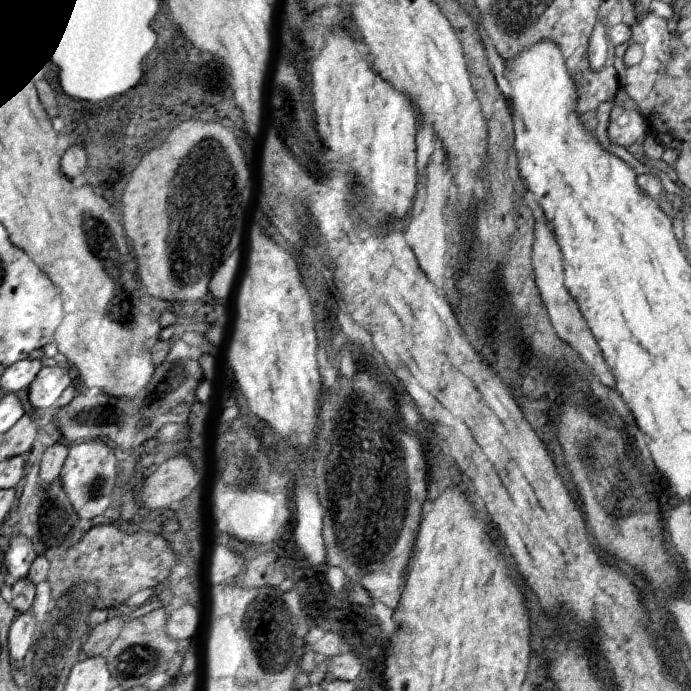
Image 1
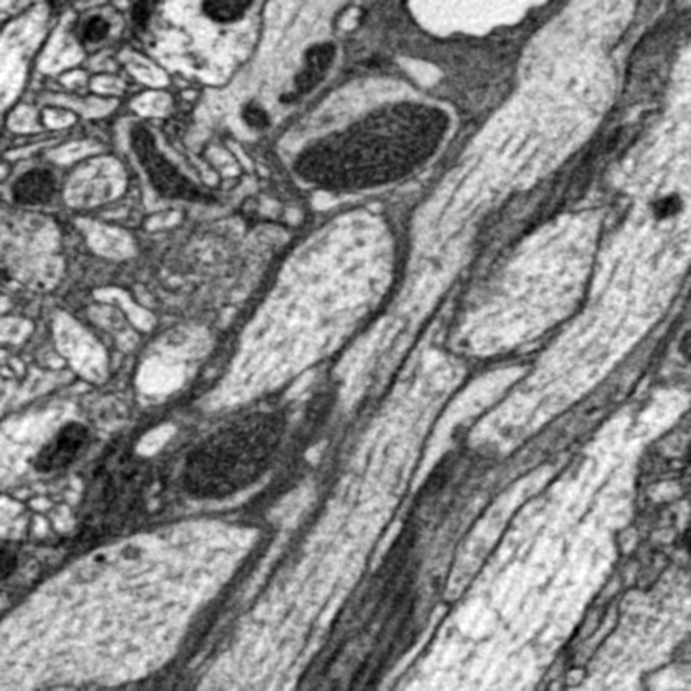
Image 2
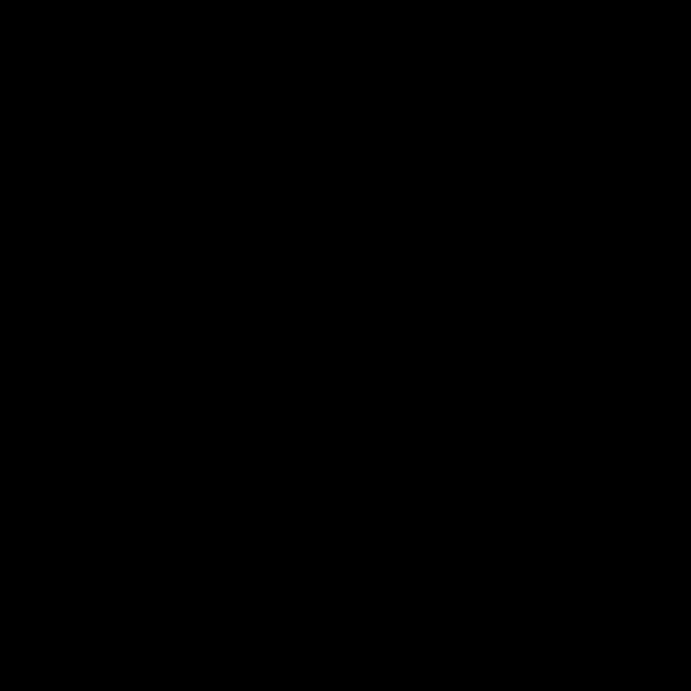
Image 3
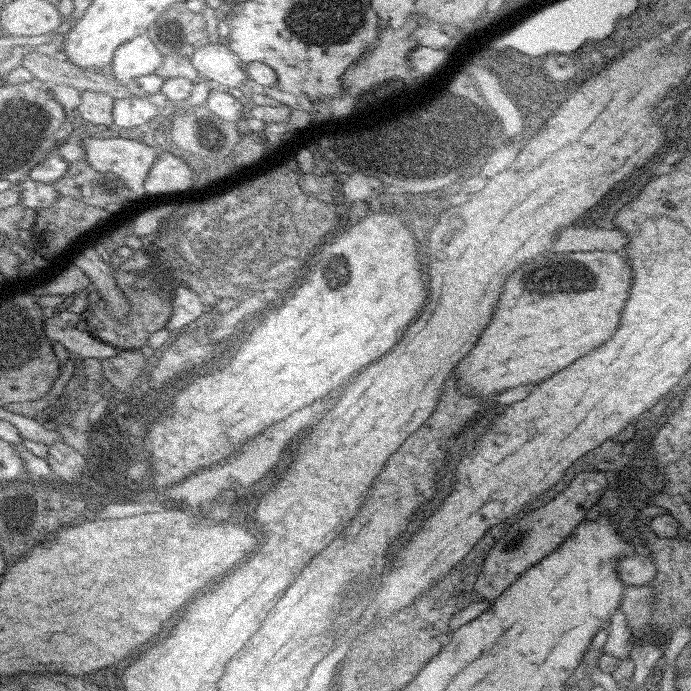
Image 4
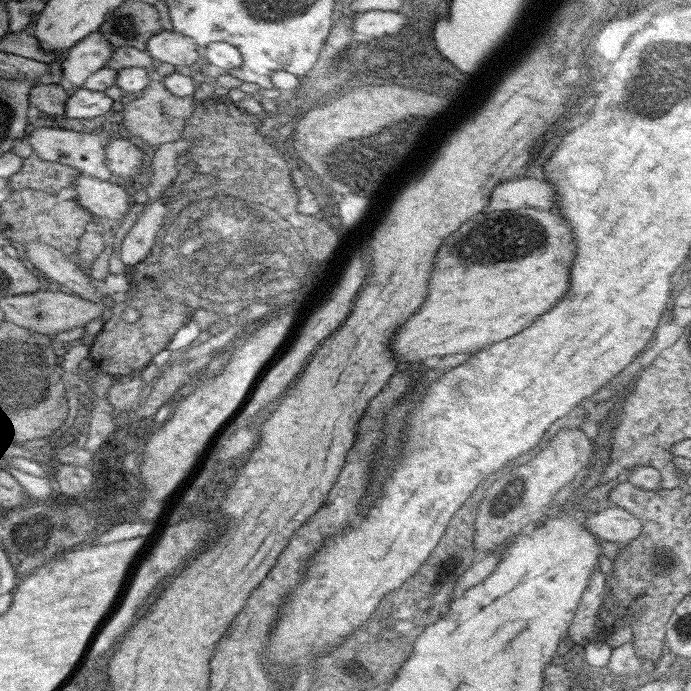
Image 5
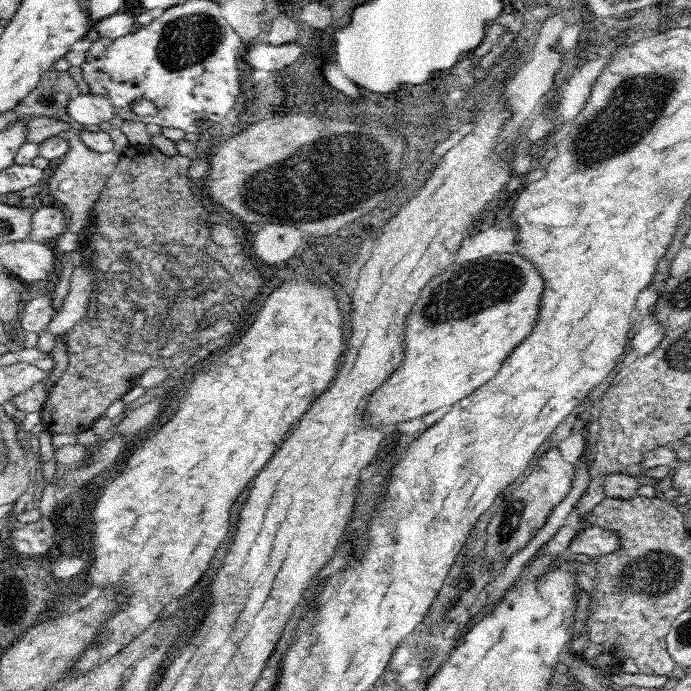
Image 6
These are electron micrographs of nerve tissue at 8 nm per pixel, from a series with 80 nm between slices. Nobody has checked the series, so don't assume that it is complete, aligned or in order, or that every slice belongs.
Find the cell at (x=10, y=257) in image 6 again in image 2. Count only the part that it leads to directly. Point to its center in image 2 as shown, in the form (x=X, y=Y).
(x=117, y=245)

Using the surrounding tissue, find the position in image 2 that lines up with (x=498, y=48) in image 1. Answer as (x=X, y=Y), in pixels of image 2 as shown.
(x=682, y=346)

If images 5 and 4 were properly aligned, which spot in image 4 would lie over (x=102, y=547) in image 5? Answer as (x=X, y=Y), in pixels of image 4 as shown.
(x=86, y=526)

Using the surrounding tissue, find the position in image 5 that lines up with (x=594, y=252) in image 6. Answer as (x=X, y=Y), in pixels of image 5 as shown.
(x=616, y=223)

